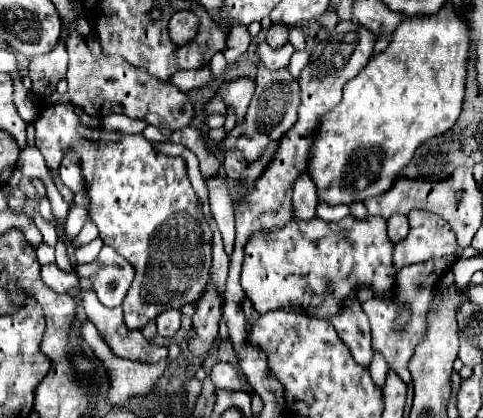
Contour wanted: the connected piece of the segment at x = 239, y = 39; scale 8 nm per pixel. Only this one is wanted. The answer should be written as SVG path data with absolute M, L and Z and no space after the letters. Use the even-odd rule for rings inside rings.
M241 27L239 31L231 31L231 35L229 35L229 45L227 45L225 51L223 51L225 59L237 61L237 59L247 51L247 45L249 45L249 43L251 43L251 39L249 39L249 35L247 35L247 29L243 31L243 27Z

